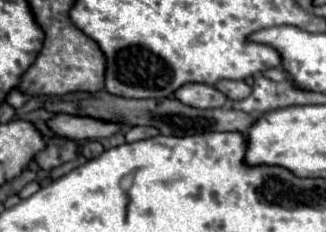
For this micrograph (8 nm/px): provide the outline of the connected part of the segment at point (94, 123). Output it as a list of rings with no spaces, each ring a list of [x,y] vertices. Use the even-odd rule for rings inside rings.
[[[57,114],[47,120],[47,126],[71,140],[97,140],[97,138],[107,138],[119,130],[117,124],[105,124],[101,120],[89,120],[81,116],[69,116],[69,114]]]

